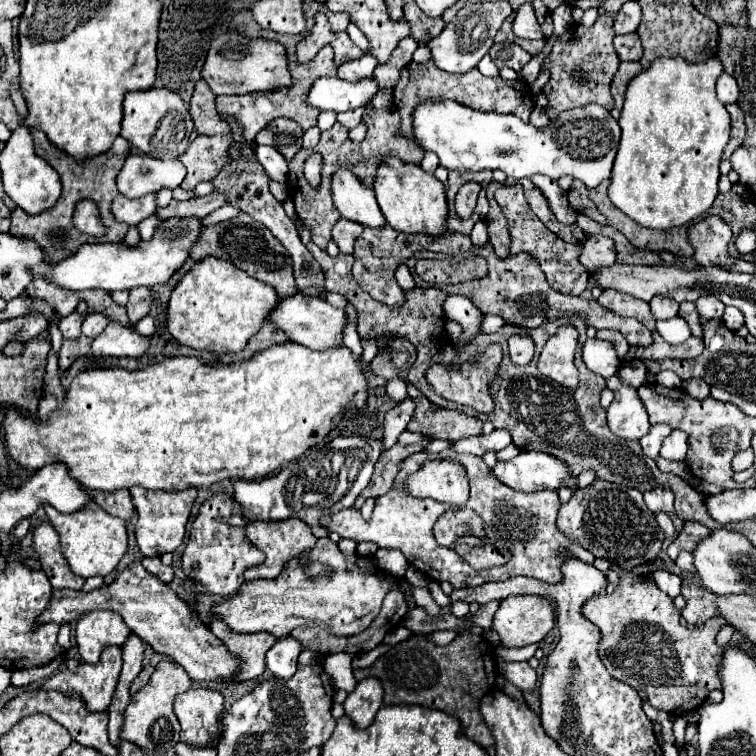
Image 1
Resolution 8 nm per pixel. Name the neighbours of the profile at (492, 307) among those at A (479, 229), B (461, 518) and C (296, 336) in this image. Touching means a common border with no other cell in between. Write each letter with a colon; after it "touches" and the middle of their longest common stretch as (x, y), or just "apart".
A: touches (480, 246)
B: apart
C: apart

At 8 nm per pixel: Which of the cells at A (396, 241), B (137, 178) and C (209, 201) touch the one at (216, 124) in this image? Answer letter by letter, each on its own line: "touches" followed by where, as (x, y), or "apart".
A: apart
B: apart
C: apart

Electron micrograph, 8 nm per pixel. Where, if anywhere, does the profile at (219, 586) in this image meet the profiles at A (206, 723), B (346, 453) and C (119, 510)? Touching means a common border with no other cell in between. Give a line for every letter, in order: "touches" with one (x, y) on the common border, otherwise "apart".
A: apart
B: touches (240, 510)
C: apart

